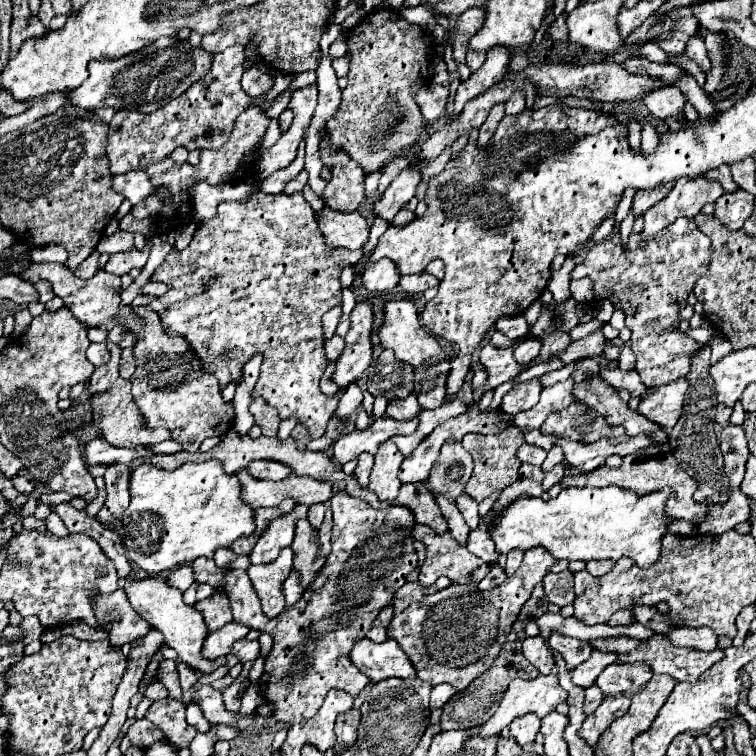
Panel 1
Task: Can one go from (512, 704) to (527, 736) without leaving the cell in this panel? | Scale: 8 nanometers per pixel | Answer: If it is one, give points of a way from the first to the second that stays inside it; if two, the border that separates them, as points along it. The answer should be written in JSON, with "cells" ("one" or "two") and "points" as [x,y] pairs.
{"cells":"two","points":[[500,735],[500,732],[505,727],[508,727],[508,724],[511,724],[512,720],[518,716],[532,713],[541,719]]}

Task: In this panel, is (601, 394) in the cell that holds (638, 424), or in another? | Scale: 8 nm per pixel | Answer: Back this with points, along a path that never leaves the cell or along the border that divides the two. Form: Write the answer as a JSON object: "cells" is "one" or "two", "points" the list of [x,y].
{"cells":"one","points":[[620,406]]}

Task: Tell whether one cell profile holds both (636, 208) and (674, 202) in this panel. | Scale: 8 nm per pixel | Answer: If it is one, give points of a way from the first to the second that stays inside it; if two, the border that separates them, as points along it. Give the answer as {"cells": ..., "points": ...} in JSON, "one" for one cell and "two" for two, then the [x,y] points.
{"cells":"two","points":[[643,216],[644,212],[648,211],[648,208],[651,208],[656,202],[663,200],[668,195],[668,192],[674,187],[674,183]]}

